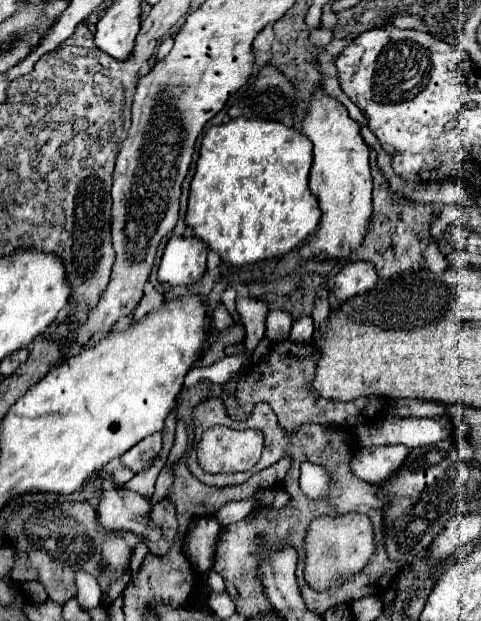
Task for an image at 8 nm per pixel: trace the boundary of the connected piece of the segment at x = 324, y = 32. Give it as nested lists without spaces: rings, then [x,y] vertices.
[[[316,27],[310,33],[310,37],[312,37],[314,43],[318,43],[318,47],[326,47],[332,41],[332,31],[330,29],[324,29],[324,27]]]

